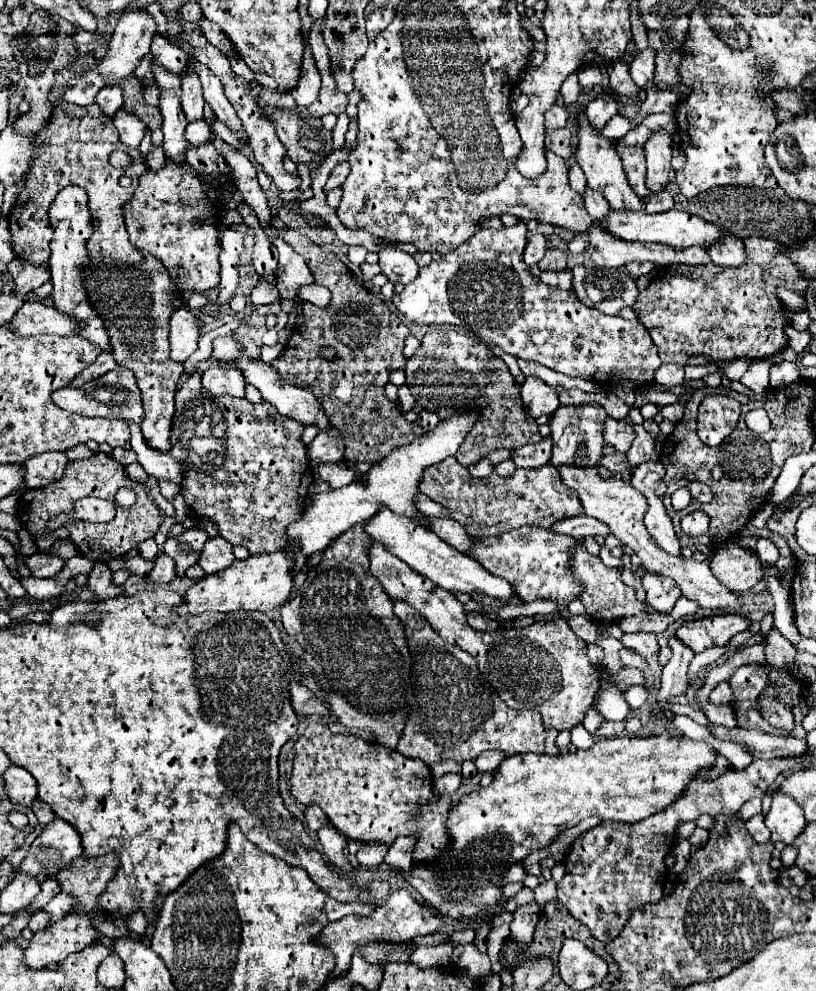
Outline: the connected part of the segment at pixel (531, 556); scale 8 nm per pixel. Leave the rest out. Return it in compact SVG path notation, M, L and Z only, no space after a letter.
M526 525L520 529L514 529L510 533L502 533L498 537L484 537L478 539L478 543L472 549L472 557L478 559L484 569L492 571L494 575L508 579L524 601L534 599L554 599L558 603L568 603L580 595L584 587L576 583L576 579L570 573L570 557L568 551L574 545L580 545L580 539L572 539L568 535L558 535L544 527Z

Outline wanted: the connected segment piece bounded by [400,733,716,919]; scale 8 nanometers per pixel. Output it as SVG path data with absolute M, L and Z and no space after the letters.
M662 733L658 737L630 737L600 739L590 749L570 751L566 755L512 755L500 763L494 781L480 791L464 795L452 805L448 815L448 849L440 851L436 863L418 861L410 871L400 871L402 877L432 905L442 917L474 919L492 911L502 899L502 879L510 865L522 861L532 851L548 847L560 833L576 827L582 819L598 817L600 821L638 823L680 797L682 789L704 767L712 767L716 751L708 743L690 741L686 737L672 737Z

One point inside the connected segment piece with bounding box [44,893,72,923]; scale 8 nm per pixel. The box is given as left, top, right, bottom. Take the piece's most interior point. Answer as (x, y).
(60, 905)

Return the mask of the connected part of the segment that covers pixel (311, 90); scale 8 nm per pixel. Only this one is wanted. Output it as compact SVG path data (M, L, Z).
M304 49L304 61L302 61L302 77L298 81L298 85L290 91L296 99L298 105L306 107L308 103L312 103L316 97L318 97L318 91L320 91L320 73L316 71L316 65L314 65L314 59L312 59L312 51L310 49Z

